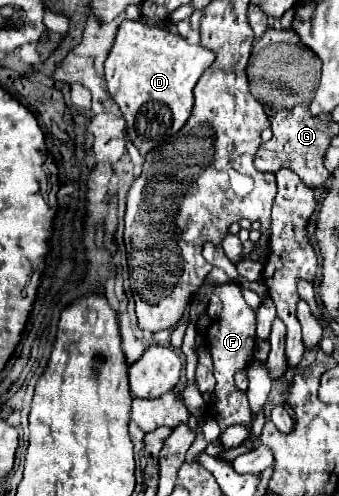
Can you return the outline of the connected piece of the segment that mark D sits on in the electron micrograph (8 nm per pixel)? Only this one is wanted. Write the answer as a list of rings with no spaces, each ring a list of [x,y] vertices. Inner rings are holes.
[[[124,20],[104,62],[104,80],[112,100],[122,110],[132,144],[146,156],[152,146],[174,136],[190,118],[192,90],[202,72],[214,62],[214,52],[186,42],[174,30]]]

